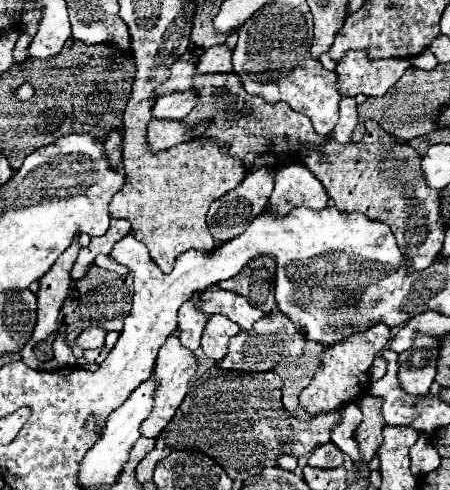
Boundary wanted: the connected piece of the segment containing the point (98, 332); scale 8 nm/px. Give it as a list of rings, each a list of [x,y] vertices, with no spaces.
[[[87,327],[81,333],[81,337],[77,339],[77,347],[81,347],[81,349],[99,349],[99,347],[103,347],[105,335],[107,335],[107,331],[101,329],[101,327]]]

